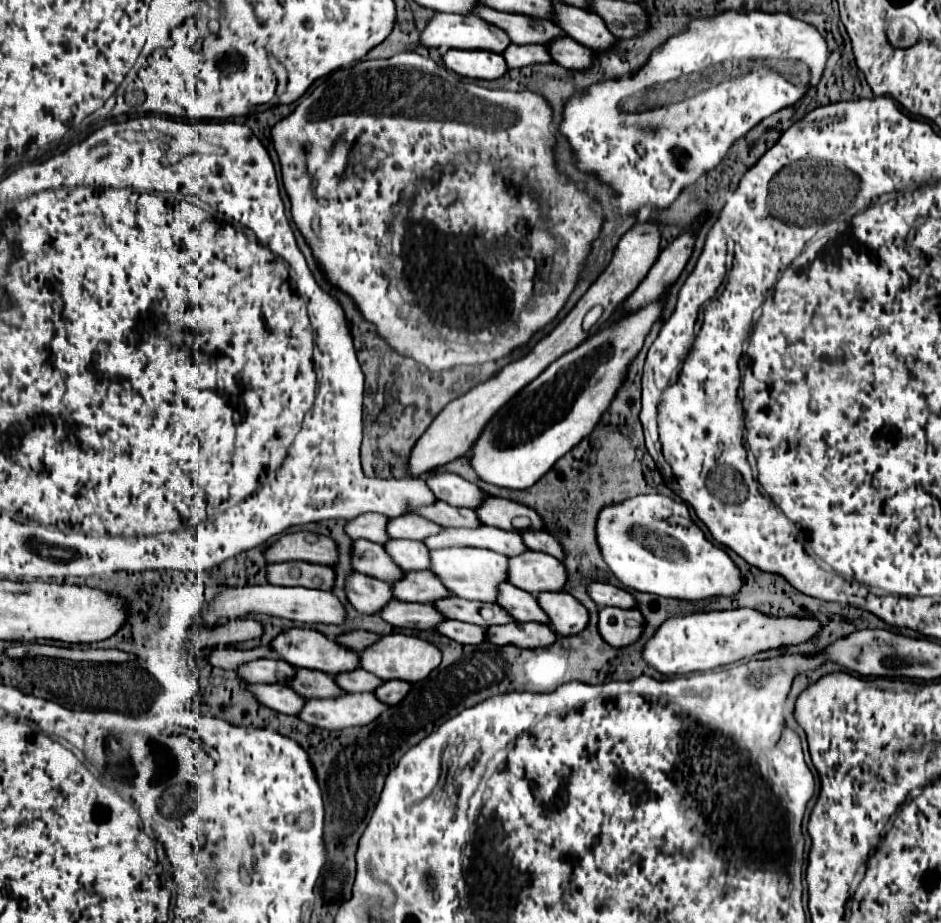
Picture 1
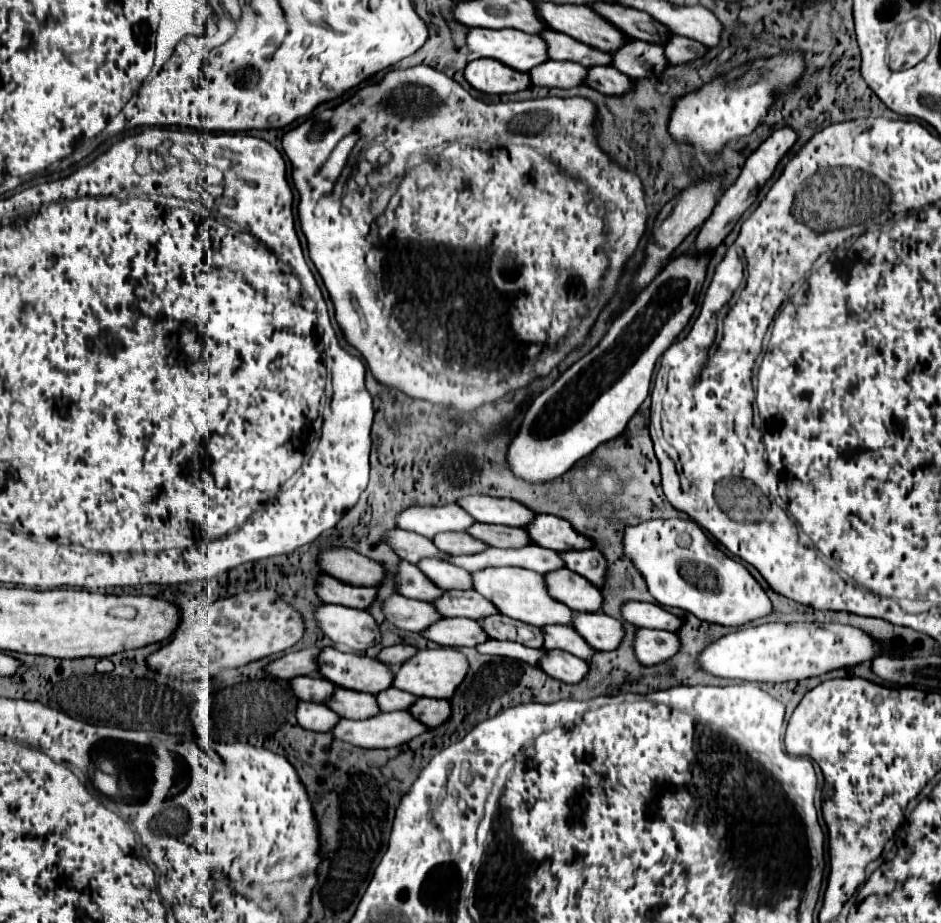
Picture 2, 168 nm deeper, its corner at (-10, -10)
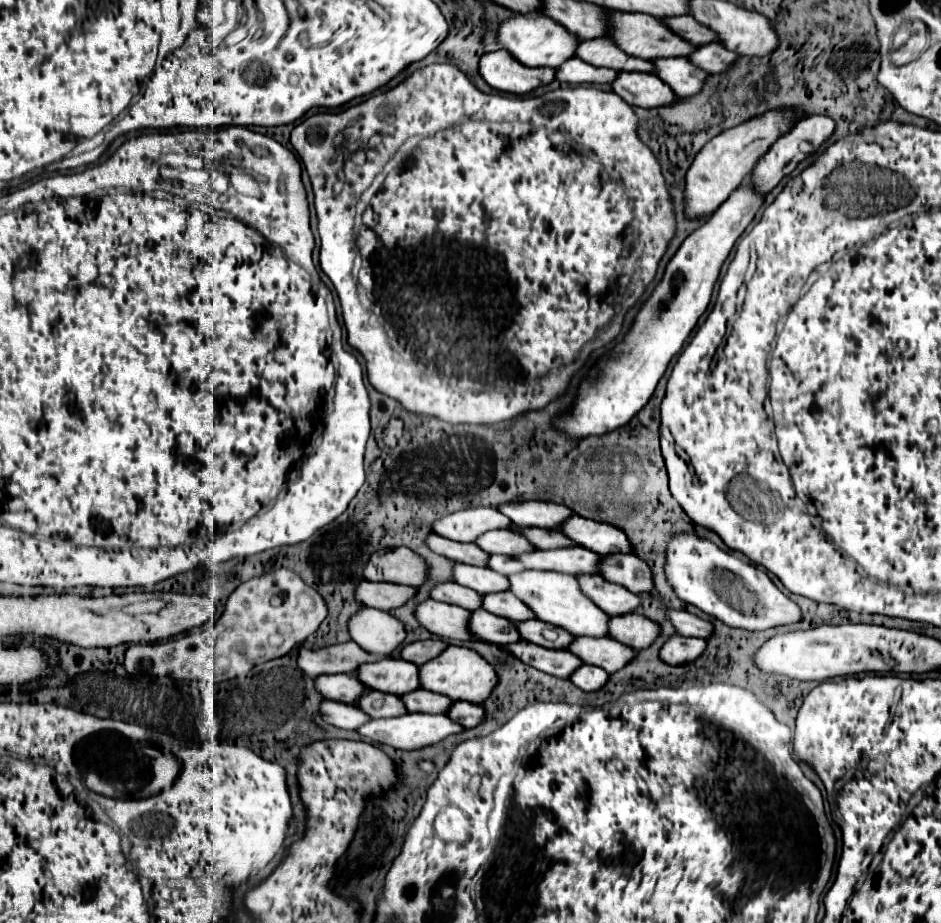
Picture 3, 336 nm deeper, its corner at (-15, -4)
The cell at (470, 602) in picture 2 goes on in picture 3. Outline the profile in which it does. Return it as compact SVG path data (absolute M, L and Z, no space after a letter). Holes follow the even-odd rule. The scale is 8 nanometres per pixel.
M510 591L482 595L482 609L510 621L534 619L534 613L524 603L520 603L520 599L516 599Z

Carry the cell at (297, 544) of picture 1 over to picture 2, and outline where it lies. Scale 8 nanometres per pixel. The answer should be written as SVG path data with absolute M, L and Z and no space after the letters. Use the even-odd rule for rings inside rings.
M325 549L319 563L327 575L355 587L377 587L385 577L383 563L351 549Z

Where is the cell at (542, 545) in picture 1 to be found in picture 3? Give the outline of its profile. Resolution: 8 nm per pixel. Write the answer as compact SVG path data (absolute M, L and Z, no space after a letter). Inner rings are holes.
M610 553L598 563L598 573L616 585L640 595L652 589L652 575L648 565L632 553Z

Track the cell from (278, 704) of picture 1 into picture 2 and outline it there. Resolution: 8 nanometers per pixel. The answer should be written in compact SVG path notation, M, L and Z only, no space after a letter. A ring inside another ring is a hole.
M301 701L299 709L297 709L299 725L303 725L303 729L309 729L309 731L327 733L339 723L339 719L341 717L335 711L327 709L327 705L323 705L323 703Z

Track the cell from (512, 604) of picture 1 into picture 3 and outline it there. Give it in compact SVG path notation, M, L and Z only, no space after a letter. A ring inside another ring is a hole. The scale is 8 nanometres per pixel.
M574 637L572 647L568 647L574 655L578 655L584 663L602 667L608 673L614 673L622 669L632 657L632 647L624 647L622 643L616 643L610 637L596 639L596 637Z

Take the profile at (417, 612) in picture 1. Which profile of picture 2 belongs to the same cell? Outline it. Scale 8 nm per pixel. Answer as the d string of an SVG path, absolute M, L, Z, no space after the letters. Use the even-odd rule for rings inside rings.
M441 619L423 637L443 647L477 647L489 641L479 621L473 619Z

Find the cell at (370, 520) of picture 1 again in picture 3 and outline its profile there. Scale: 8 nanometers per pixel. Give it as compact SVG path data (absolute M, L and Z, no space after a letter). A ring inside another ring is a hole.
M430 533L426 537L426 545L428 549L432 549L436 555L448 557L452 561L458 563L468 563L468 565L486 565L488 555L474 543L458 543L458 541L450 541L446 537L440 537L436 533Z

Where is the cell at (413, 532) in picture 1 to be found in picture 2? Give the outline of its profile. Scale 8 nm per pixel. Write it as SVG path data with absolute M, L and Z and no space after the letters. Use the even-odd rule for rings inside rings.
M439 533L433 543L449 555L475 555L489 547L487 543L471 537L469 533Z

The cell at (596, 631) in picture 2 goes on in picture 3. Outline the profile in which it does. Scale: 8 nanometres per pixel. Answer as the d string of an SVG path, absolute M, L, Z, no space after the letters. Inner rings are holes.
M626 613L626 615L608 619L608 637L612 637L636 651L654 643L658 633L660 633L660 627L654 621L650 621L638 613Z

